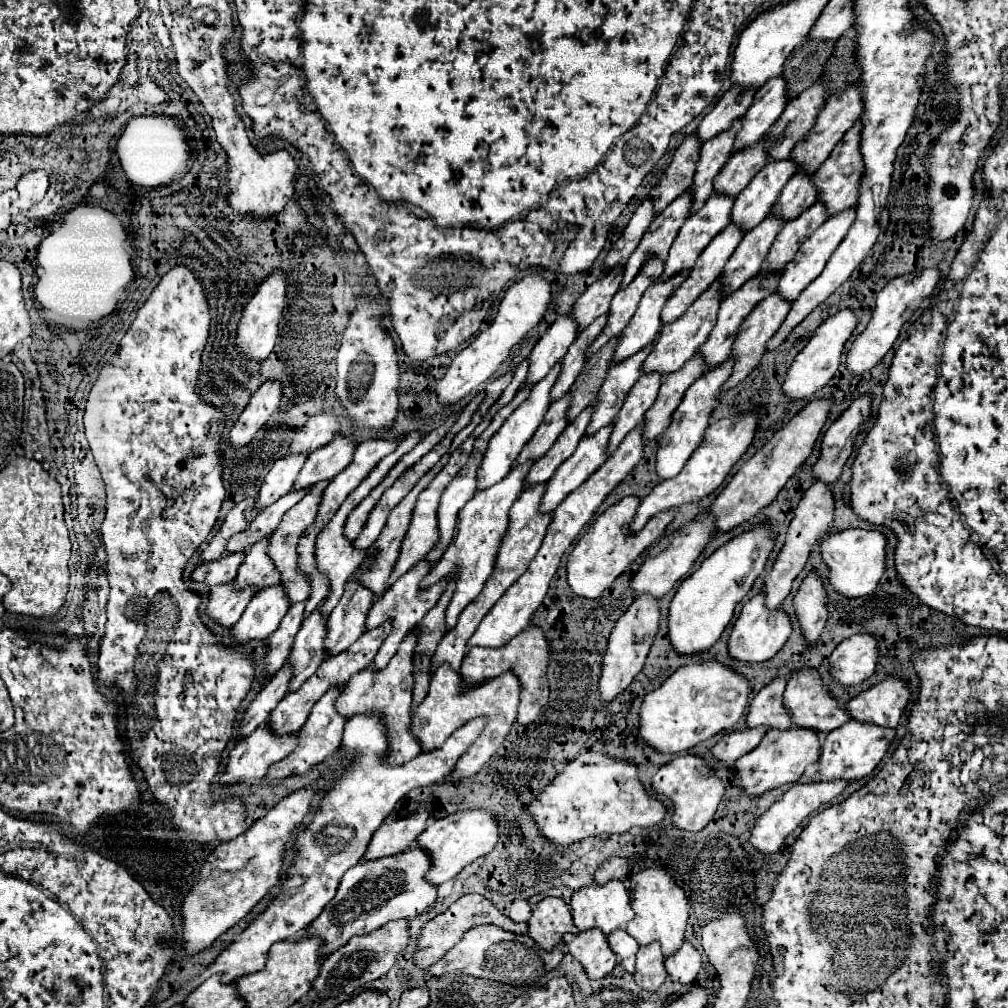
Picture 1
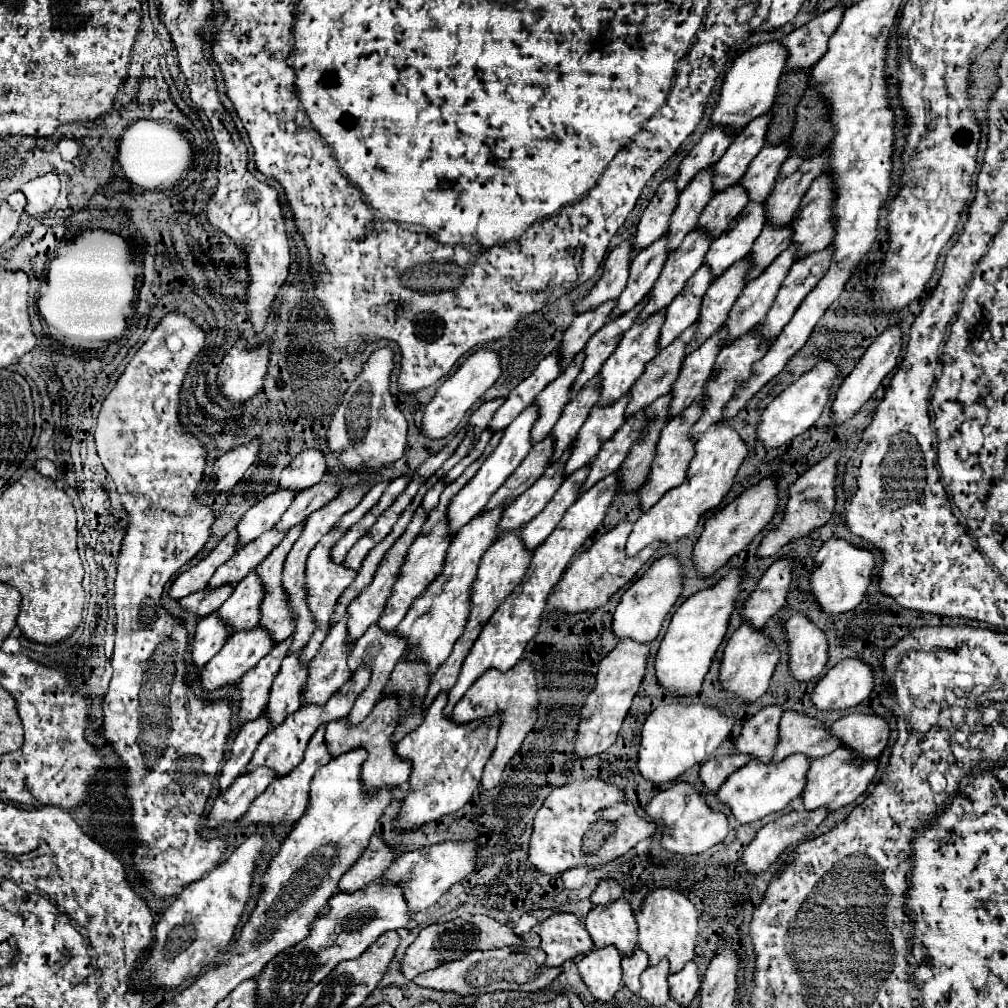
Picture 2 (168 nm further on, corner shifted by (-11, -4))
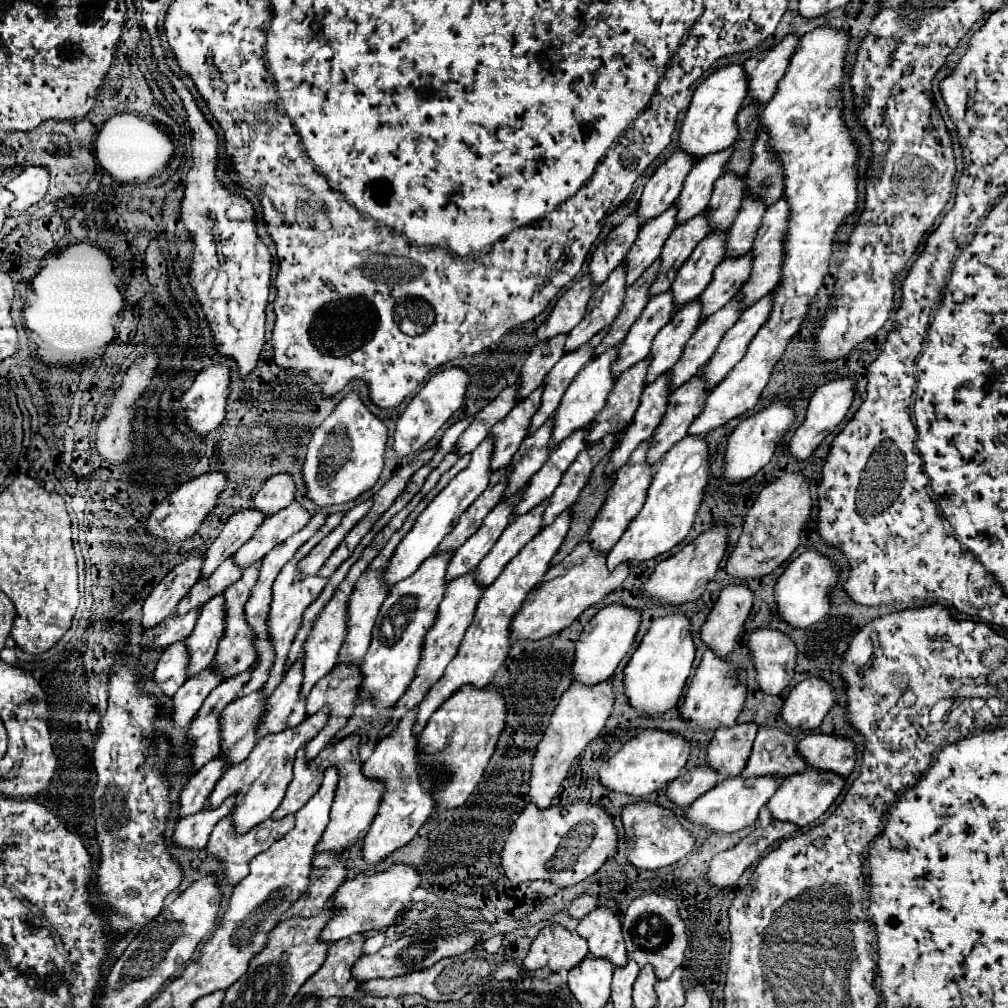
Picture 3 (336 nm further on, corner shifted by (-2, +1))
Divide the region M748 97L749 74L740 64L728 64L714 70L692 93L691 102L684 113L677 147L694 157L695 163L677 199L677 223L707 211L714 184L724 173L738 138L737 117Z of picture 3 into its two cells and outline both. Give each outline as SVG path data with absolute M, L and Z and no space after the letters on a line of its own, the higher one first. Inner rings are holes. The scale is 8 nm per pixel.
M728 64L714 70L691 95L677 147L688 152L697 161L707 154L733 146L738 138L738 113L748 97L749 74L743 65Z
M729 146L695 161L677 199L677 223L707 211L714 184L724 173L732 151L733 146Z

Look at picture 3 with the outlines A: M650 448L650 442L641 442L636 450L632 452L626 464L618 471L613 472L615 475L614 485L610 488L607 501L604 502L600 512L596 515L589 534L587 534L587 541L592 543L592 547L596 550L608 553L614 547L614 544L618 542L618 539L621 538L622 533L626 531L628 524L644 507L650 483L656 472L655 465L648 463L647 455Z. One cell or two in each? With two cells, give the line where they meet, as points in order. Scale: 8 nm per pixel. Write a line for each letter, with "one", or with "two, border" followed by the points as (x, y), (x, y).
A: one

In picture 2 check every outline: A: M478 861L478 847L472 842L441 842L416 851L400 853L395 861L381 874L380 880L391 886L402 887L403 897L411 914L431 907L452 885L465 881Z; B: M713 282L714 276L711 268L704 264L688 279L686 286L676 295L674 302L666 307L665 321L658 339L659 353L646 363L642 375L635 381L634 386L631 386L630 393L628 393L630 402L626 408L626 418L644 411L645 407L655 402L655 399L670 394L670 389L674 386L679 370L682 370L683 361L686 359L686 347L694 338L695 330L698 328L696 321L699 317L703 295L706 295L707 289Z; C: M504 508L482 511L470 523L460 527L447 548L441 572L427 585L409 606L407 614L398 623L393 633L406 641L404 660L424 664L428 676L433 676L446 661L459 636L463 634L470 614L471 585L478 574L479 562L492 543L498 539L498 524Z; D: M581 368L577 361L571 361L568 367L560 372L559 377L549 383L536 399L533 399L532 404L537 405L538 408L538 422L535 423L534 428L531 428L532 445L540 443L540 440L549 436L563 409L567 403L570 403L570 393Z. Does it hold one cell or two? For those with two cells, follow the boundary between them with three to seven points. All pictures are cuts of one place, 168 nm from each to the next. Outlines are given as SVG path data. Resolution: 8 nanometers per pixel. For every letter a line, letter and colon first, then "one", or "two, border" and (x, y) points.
A: one
B: two, border (695, 324), (687, 326), (673, 340), (660, 349)
C: one
D: one

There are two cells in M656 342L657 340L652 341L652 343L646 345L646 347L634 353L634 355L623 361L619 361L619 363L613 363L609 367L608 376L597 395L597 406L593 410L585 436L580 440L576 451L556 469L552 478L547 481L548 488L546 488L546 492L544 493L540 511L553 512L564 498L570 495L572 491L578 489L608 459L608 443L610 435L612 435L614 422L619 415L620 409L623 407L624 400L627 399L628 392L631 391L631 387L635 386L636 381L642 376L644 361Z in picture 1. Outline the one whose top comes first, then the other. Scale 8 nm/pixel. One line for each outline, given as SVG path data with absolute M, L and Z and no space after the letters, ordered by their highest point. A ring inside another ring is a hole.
M657 340L652 341L634 355L609 367L608 376L597 395L597 406L593 410L585 435L593 435L600 428L615 422L628 392L642 376L644 361L656 342Z
M614 422L595 431L593 435L583 436L576 451L547 481L548 488L544 493L540 511L553 512L564 498L578 489L608 459L608 443L613 427Z

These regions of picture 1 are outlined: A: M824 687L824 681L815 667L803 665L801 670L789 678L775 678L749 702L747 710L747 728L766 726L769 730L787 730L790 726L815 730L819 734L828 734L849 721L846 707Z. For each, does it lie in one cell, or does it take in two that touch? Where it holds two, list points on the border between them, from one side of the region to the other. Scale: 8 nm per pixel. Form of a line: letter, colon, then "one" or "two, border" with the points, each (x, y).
A: two, border (787, 678), (782, 702), (788, 711), (791, 725)

